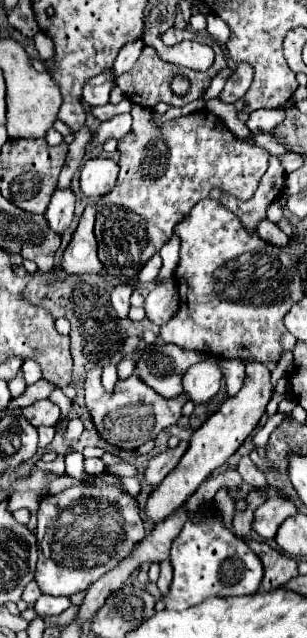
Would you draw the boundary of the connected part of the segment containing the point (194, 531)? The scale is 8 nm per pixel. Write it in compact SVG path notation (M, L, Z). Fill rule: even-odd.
M209 511L199 519L195 519L195 513L187 513L185 525L171 545L169 561L173 565L173 583L163 601L171 611L183 611L209 597L251 595L261 589L261 559L249 551L249 545L241 537L223 525L219 511Z

